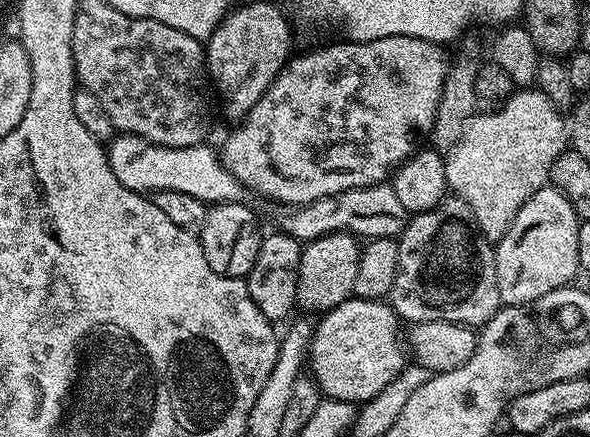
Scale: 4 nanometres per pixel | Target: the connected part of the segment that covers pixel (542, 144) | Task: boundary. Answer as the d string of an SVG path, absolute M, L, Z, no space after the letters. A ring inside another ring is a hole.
M524 87L513 92L493 113L477 112L462 131L462 139L443 158L447 188L460 197L474 211L474 219L486 240L500 241L514 223L514 215L538 190L549 184L548 176L554 167L554 159L562 155L570 141L570 129L566 117L545 93L536 87Z

